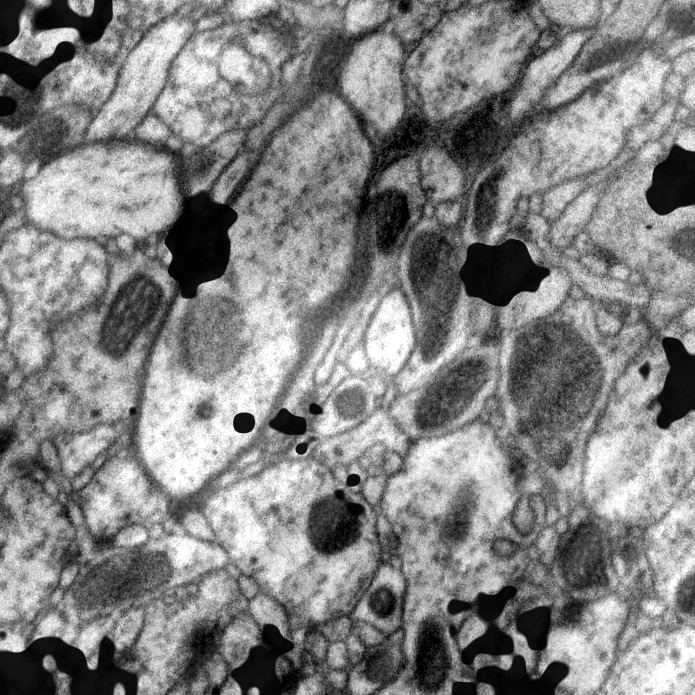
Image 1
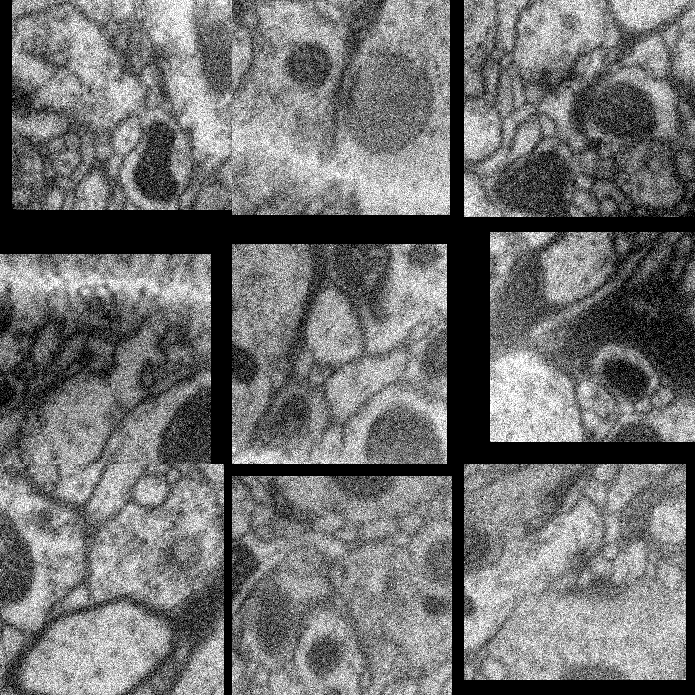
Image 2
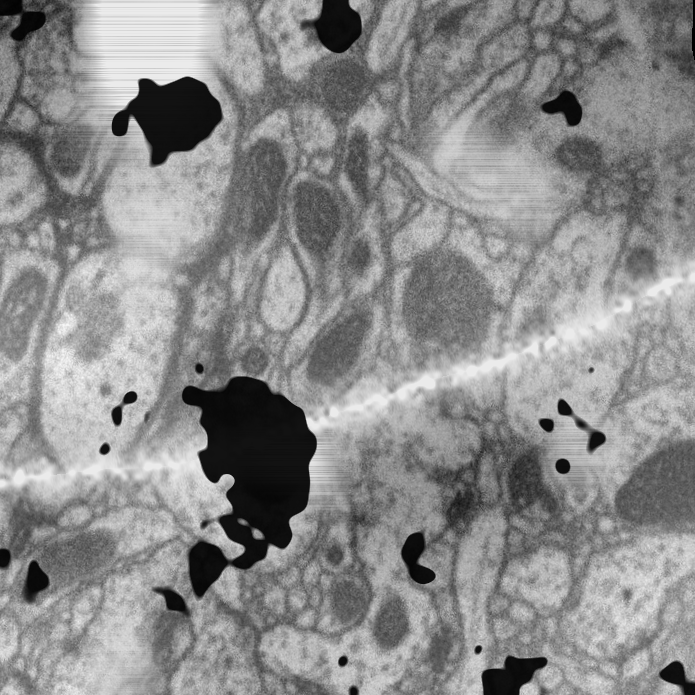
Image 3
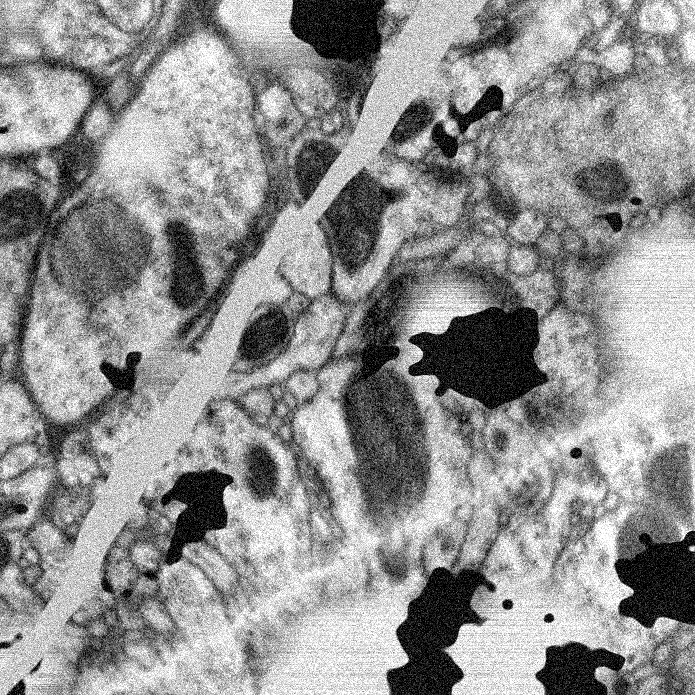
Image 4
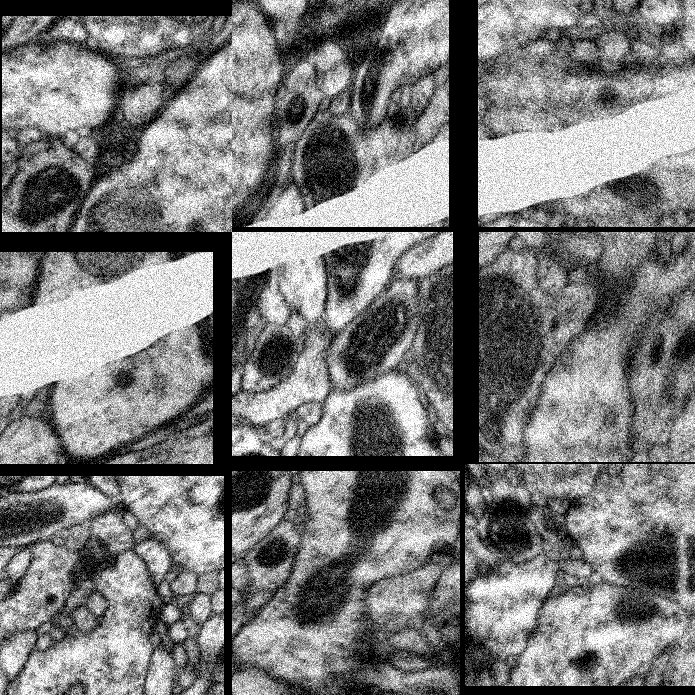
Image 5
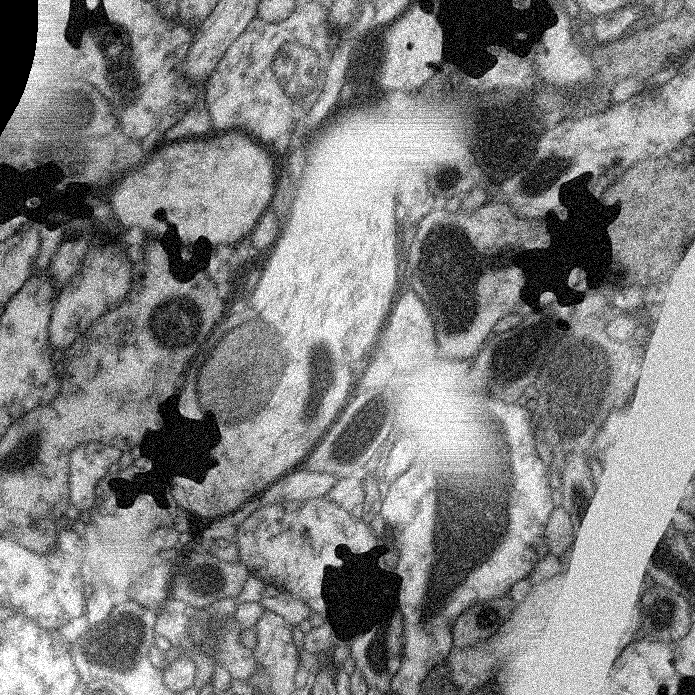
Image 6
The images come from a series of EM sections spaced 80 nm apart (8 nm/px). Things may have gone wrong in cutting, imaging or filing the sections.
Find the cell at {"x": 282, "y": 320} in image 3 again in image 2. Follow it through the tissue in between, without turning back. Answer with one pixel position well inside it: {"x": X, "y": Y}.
{"x": 333, "y": 329}

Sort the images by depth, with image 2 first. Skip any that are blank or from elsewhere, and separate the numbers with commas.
2, 6, 4, 5, 1, 3

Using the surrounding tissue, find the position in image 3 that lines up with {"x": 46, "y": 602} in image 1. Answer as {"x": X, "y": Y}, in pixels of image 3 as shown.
{"x": 1, "y": 591}

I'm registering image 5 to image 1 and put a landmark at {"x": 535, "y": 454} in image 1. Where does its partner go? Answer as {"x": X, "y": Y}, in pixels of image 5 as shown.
{"x": 442, "y": 421}

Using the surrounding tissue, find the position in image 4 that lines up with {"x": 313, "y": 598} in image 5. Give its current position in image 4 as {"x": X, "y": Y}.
{"x": 390, "y": 583}

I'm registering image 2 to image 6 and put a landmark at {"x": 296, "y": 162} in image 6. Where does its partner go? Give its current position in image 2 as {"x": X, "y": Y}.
{"x": 182, "y": 631}

